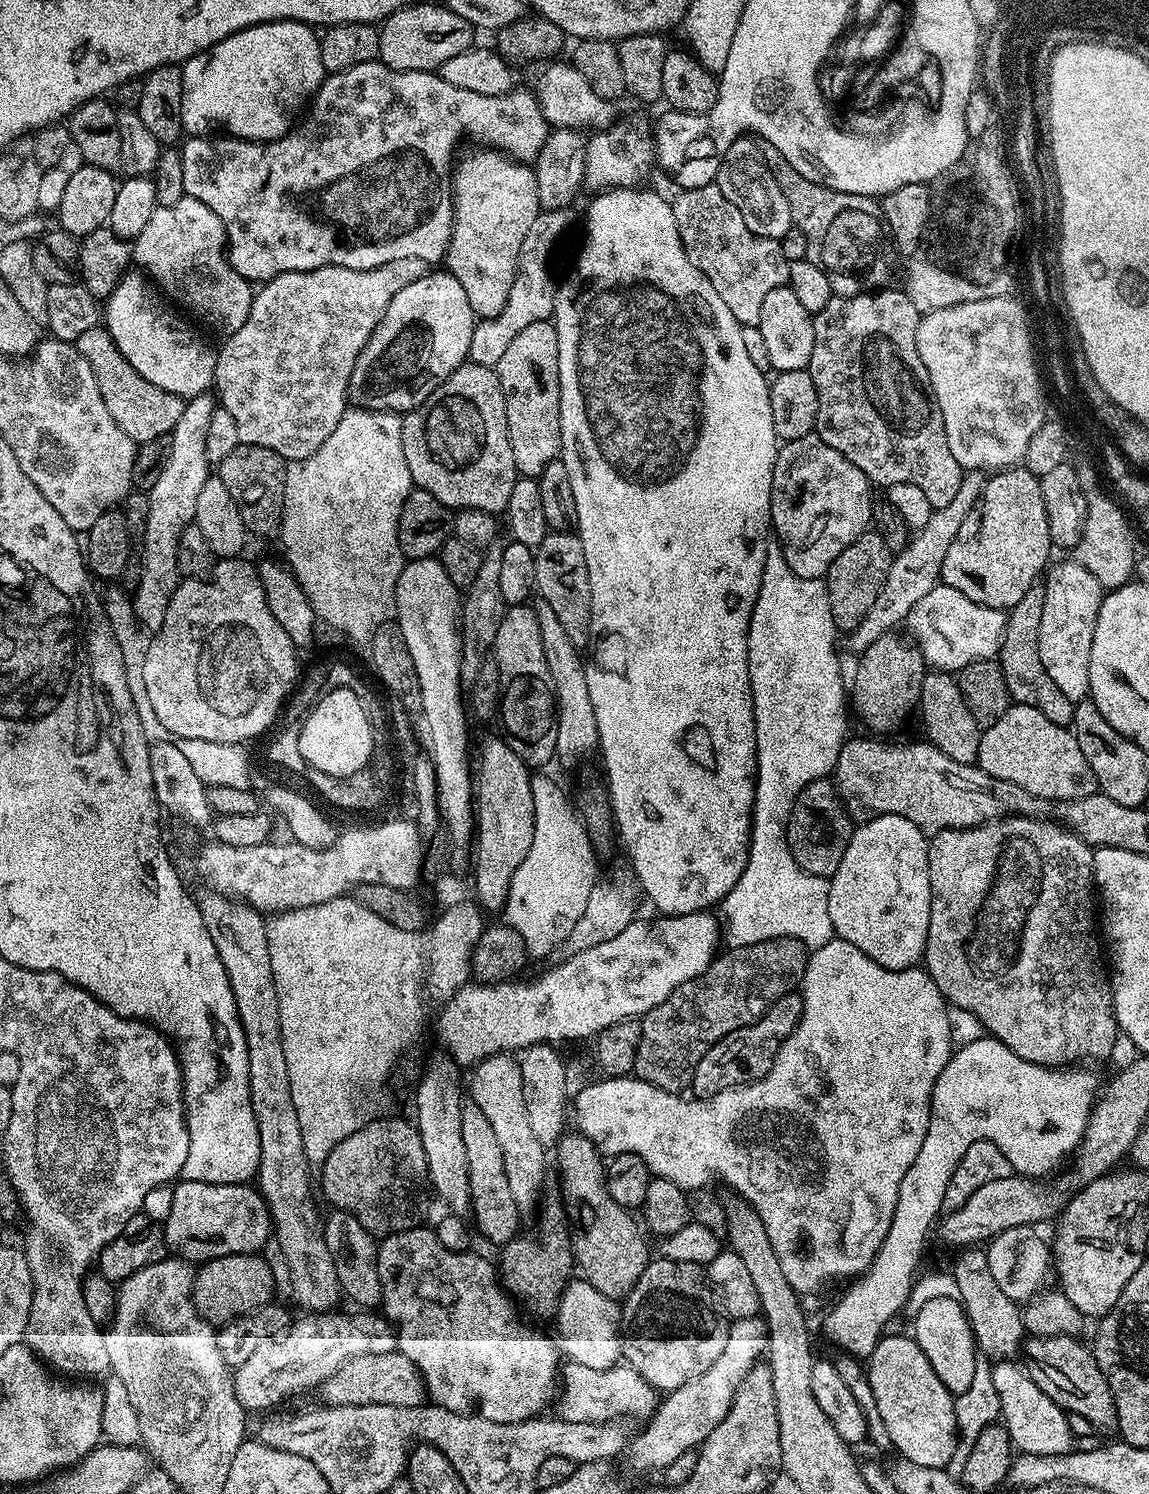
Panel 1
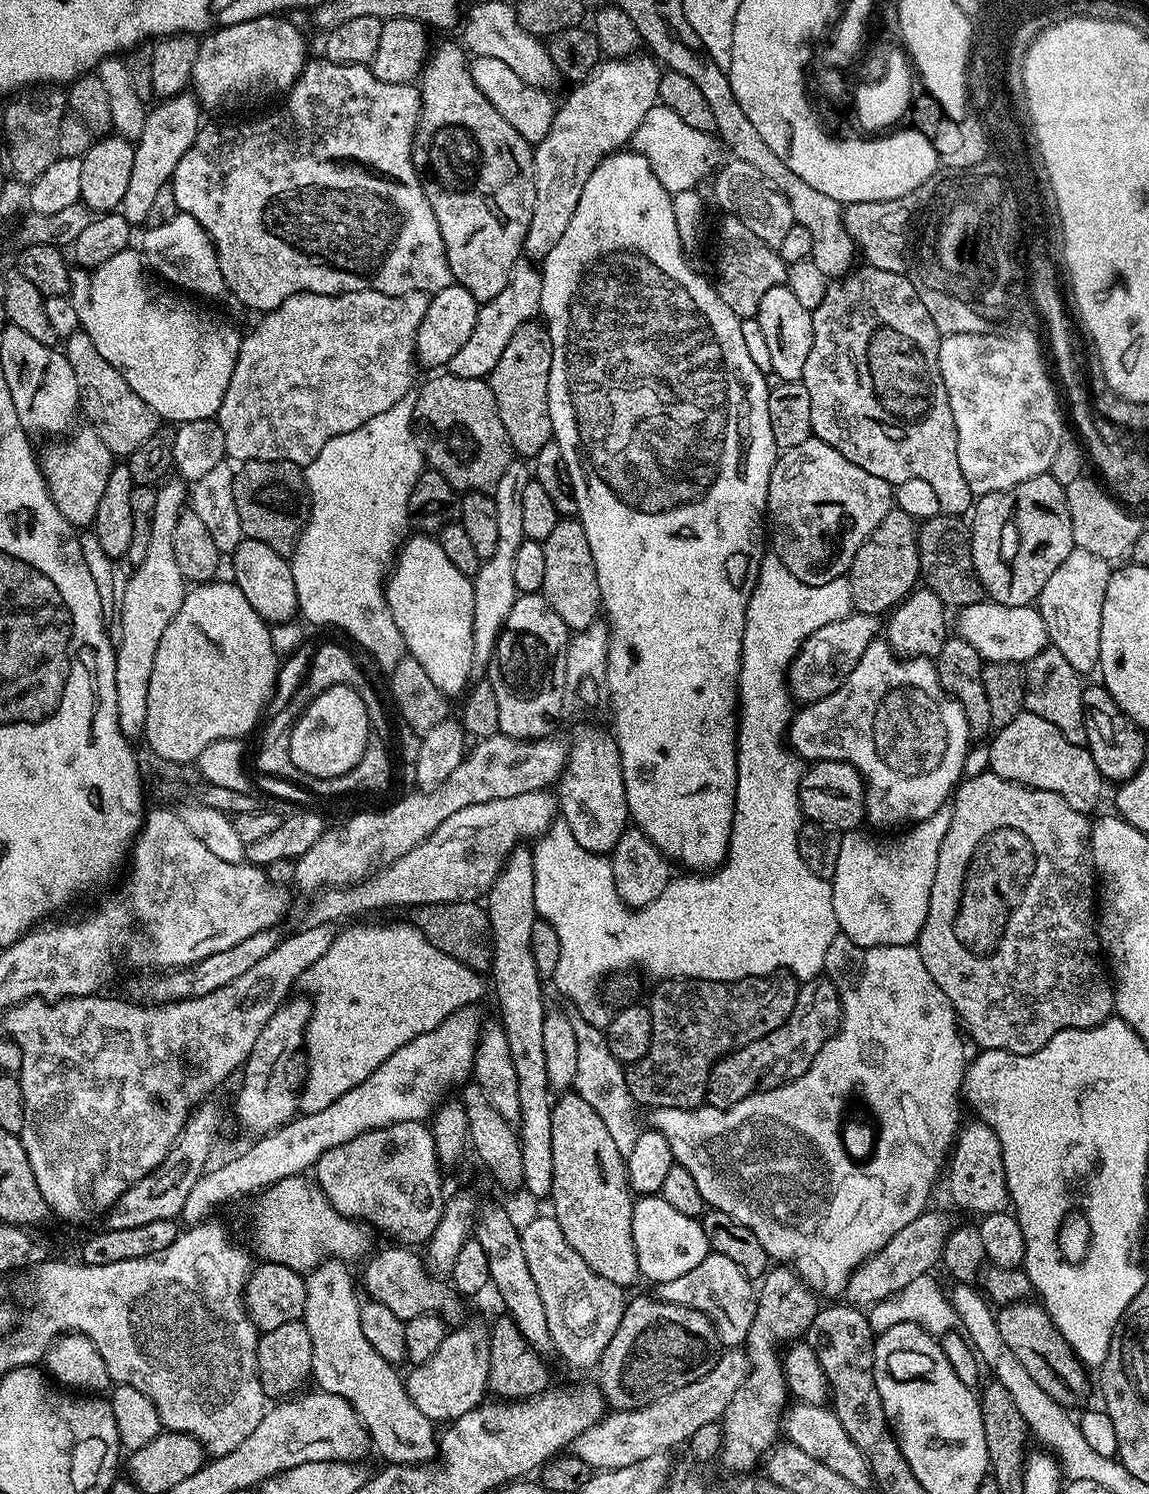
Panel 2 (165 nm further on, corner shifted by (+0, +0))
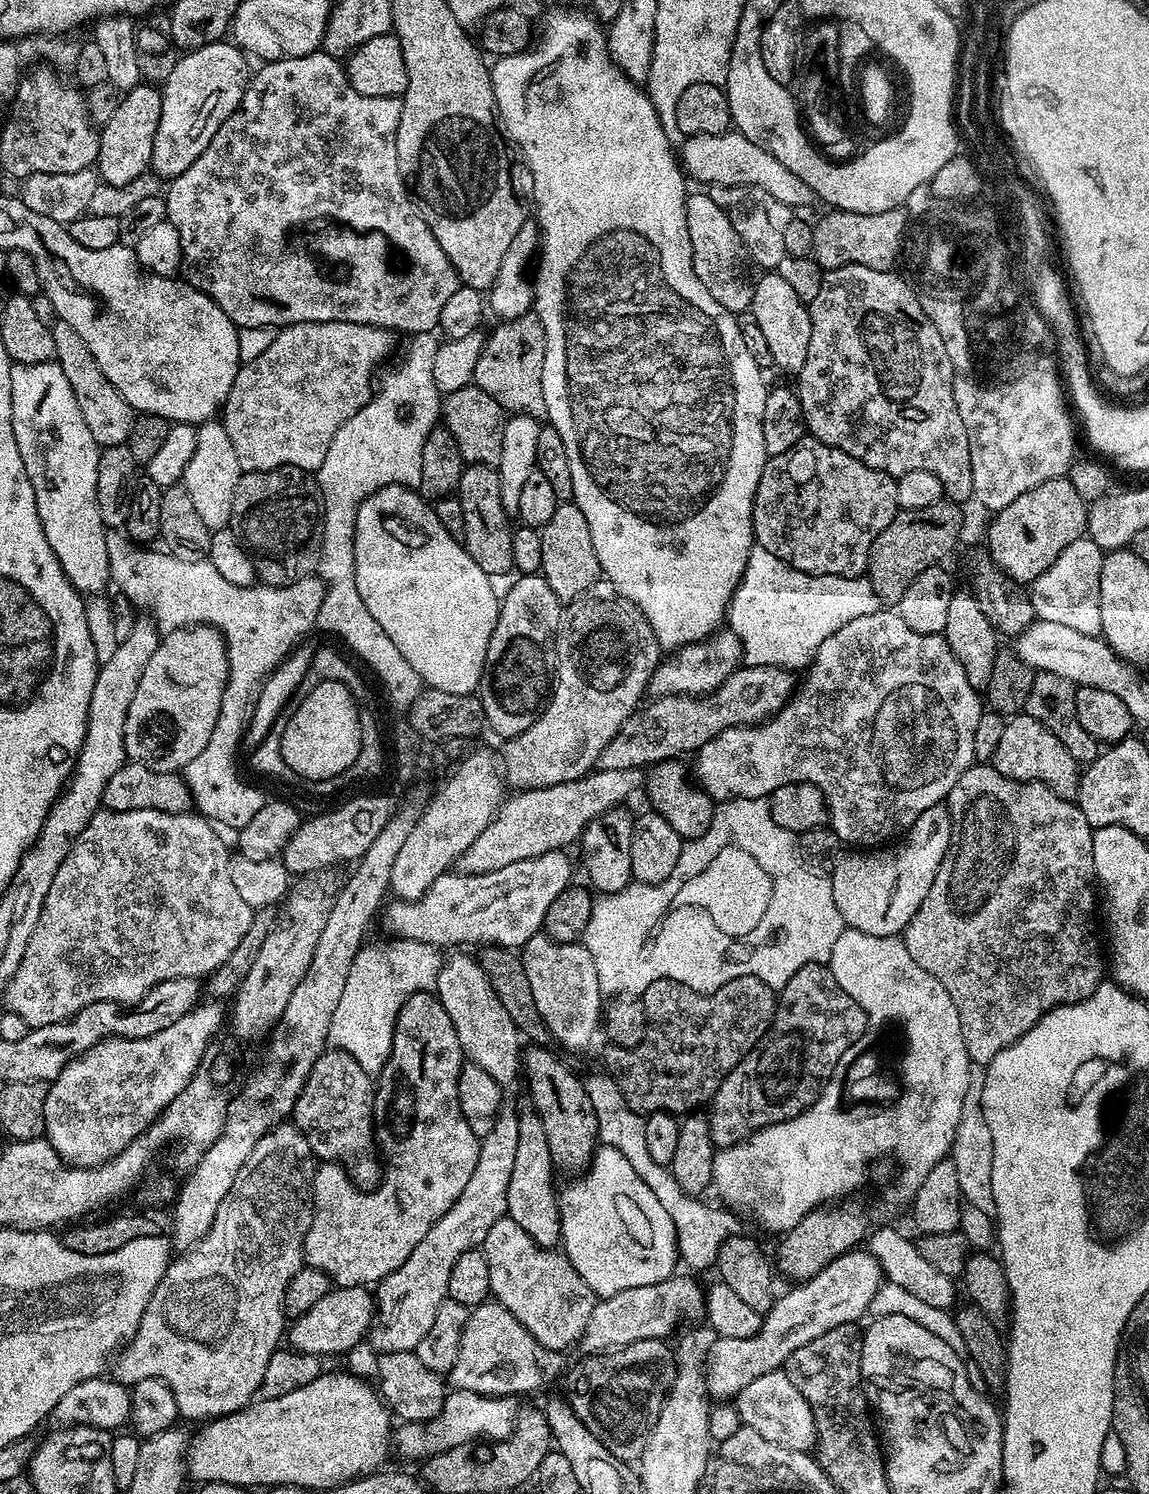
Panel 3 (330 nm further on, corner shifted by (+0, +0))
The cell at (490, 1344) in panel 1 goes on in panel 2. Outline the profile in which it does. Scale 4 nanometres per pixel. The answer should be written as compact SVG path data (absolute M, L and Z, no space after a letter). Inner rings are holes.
M408 1246L384 1248L364 1268L364 1288L371 1299L385 1304L393 1314L401 1318L417 1316L423 1312L435 1312L445 1318L451 1318L459 1310L461 1301L450 1291L447 1283L439 1284L436 1280L424 1276L426 1264L415 1256Z

